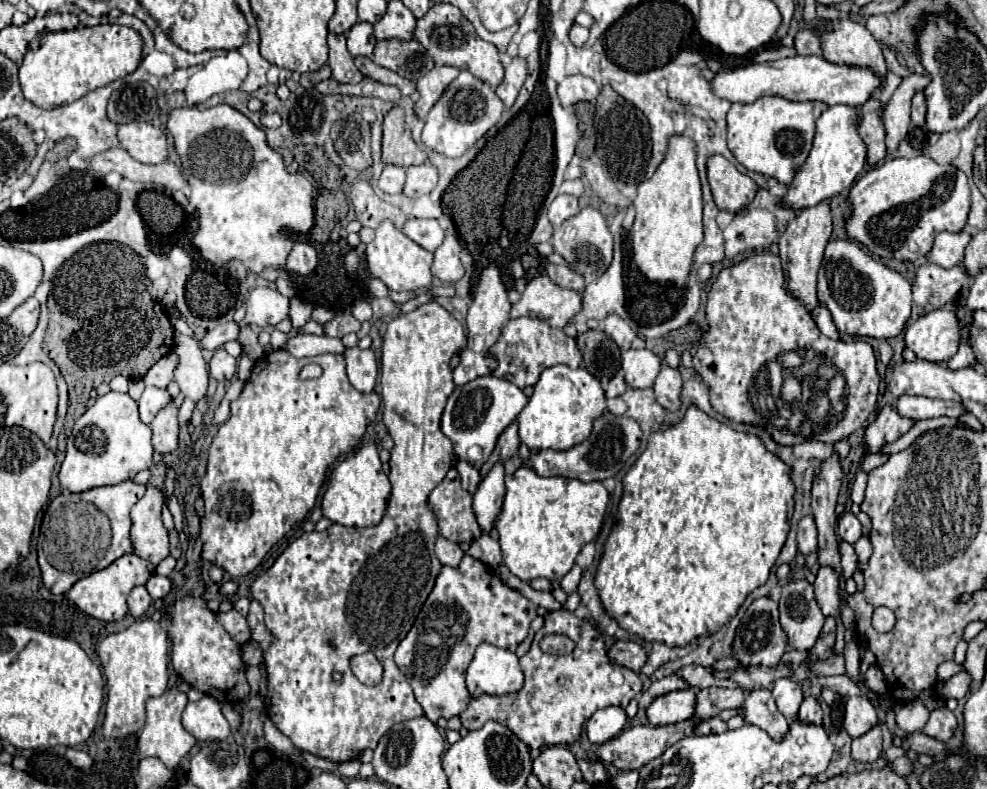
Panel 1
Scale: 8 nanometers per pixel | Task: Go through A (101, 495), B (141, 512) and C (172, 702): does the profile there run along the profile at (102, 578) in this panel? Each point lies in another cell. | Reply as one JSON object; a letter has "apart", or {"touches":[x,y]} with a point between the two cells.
{"A":{"touches":[97,570]},"B":{"touches":[144,558]},"C":"apart"}

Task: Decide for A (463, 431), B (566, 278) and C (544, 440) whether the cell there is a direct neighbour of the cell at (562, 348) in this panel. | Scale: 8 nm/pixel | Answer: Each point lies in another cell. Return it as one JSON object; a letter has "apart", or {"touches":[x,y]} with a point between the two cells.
{"A":{"touches":[507,380]},"B":"apart","C":{"touches":[555,364]}}

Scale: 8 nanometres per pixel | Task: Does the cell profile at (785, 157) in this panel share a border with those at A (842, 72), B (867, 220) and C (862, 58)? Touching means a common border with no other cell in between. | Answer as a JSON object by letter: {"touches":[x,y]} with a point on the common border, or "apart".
{"A":{"touches":[783,98]},"B":"apart","C":"apart"}

